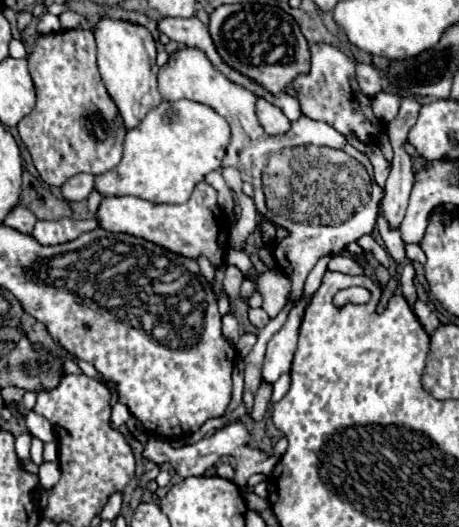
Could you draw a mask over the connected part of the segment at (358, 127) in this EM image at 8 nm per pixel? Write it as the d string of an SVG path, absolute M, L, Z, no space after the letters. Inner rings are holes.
M312 44L312 68L308 74L298 76L294 80L294 88L298 92L298 100L302 106L302 114L312 120L322 120L348 136L350 132L356 134L364 144L372 142L382 132L382 122L372 114L370 98L360 94L354 76L354 62L330 44Z

